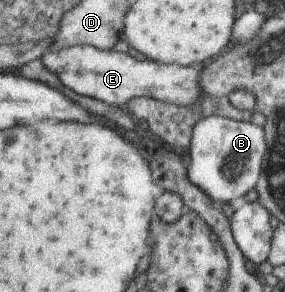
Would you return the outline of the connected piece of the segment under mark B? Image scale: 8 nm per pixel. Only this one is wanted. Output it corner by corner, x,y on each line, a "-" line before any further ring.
212,113
211,116
199,119
192,129
189,147
189,166
186,174
189,181
204,191
218,204
229,203
237,205
243,202
243,196
255,188
261,175
267,144
264,138
264,129
251,122
240,122
231,118

